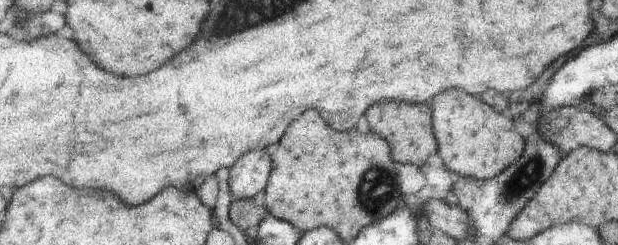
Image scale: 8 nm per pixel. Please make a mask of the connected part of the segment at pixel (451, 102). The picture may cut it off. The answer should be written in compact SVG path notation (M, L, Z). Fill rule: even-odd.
M461 90L443 92L433 100L434 132L437 137L437 154L447 170L460 177L482 181L492 179L512 165L523 152L524 139L513 127L513 122Z

